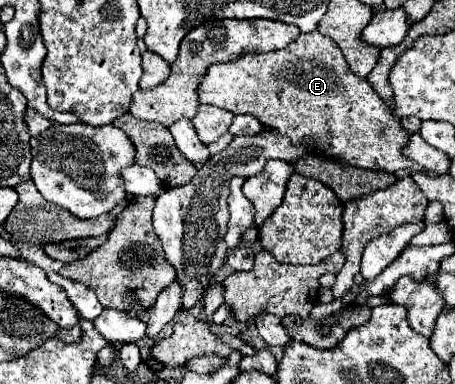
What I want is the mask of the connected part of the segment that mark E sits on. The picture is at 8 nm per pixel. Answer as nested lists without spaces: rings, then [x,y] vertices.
[[[318,30],[300,34],[296,42],[282,50],[246,54],[234,62],[210,64],[198,84],[198,100],[200,104],[214,104],[234,114],[250,114],[258,118],[262,126],[288,136],[294,146],[300,146],[304,138],[310,136],[314,140],[314,154],[322,158],[342,158],[344,162],[366,170],[392,172],[394,168],[423,171],[421,166],[402,156],[402,148],[408,144],[412,134],[400,126],[400,118],[392,114],[390,106],[374,92],[370,82],[350,72],[338,44],[334,44],[328,36],[322,36]]]

